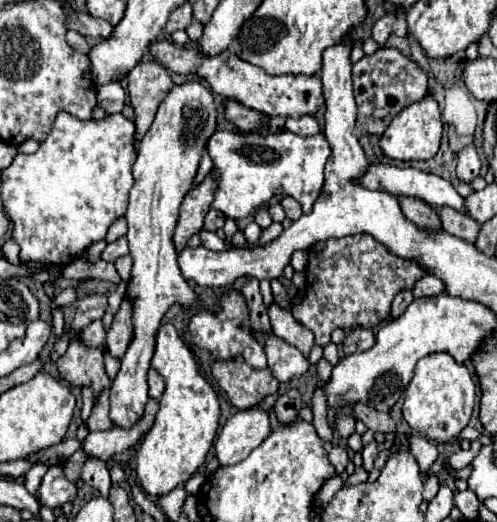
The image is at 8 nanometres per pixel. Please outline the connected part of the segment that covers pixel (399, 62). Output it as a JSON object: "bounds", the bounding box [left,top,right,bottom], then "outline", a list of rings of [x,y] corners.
{"bounds":[352,47,428,135],"outline":[[[380,47],[374,55],[362,57],[352,67],[352,89],[356,97],[358,117],[356,125],[372,135],[382,135],[390,121],[414,101],[422,101],[428,95],[428,75],[412,59],[402,55],[398,49]]]}

